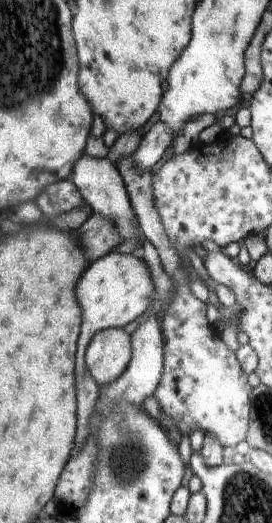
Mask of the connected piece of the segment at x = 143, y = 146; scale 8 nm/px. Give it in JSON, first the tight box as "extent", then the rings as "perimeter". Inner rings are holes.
{"extent":[131,121,174,171],"perimeter":[[[157,121],[142,136],[140,145],[131,159],[143,169],[150,171],[152,166],[162,158],[162,154],[166,152],[166,148],[173,143],[174,133],[171,128],[166,126],[165,122]]]}

